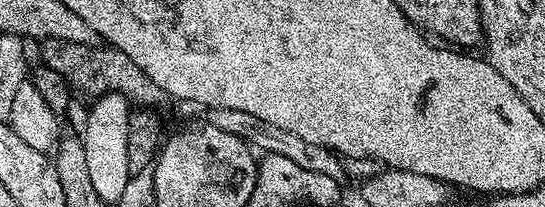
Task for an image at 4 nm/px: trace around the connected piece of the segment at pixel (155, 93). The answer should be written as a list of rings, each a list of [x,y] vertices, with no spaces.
[[[46,40],[39,45],[39,48],[44,55],[43,63],[47,67],[58,70],[58,74],[62,74],[69,89],[77,97],[99,98],[111,92],[117,92],[140,110],[156,110],[159,109],[160,103],[165,103],[166,97],[162,86],[156,85],[154,78],[150,78],[141,68],[134,66],[134,62],[130,62],[126,54],[122,54],[114,47],[65,40]]]

